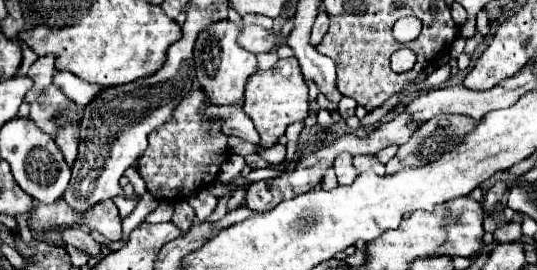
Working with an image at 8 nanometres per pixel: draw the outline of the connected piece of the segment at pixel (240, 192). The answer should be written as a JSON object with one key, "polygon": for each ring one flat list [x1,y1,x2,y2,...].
{"polygon":[[236,187,236,189,234,189,234,193,232,193,232,197,228,199,226,209,228,209,228,211,238,209,238,207,244,203,244,199,246,199,246,191,248,191,248,187]]}

